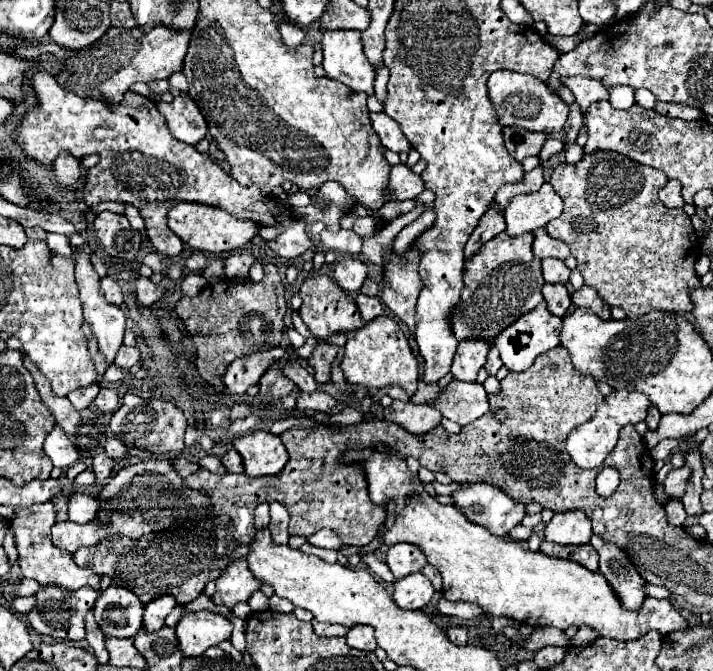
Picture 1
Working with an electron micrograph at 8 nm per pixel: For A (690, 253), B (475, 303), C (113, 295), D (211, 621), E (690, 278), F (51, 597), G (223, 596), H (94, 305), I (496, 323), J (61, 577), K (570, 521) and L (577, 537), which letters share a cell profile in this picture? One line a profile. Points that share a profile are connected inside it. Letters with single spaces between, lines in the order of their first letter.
A E
B I
C
D
F
G
H
J
K L

